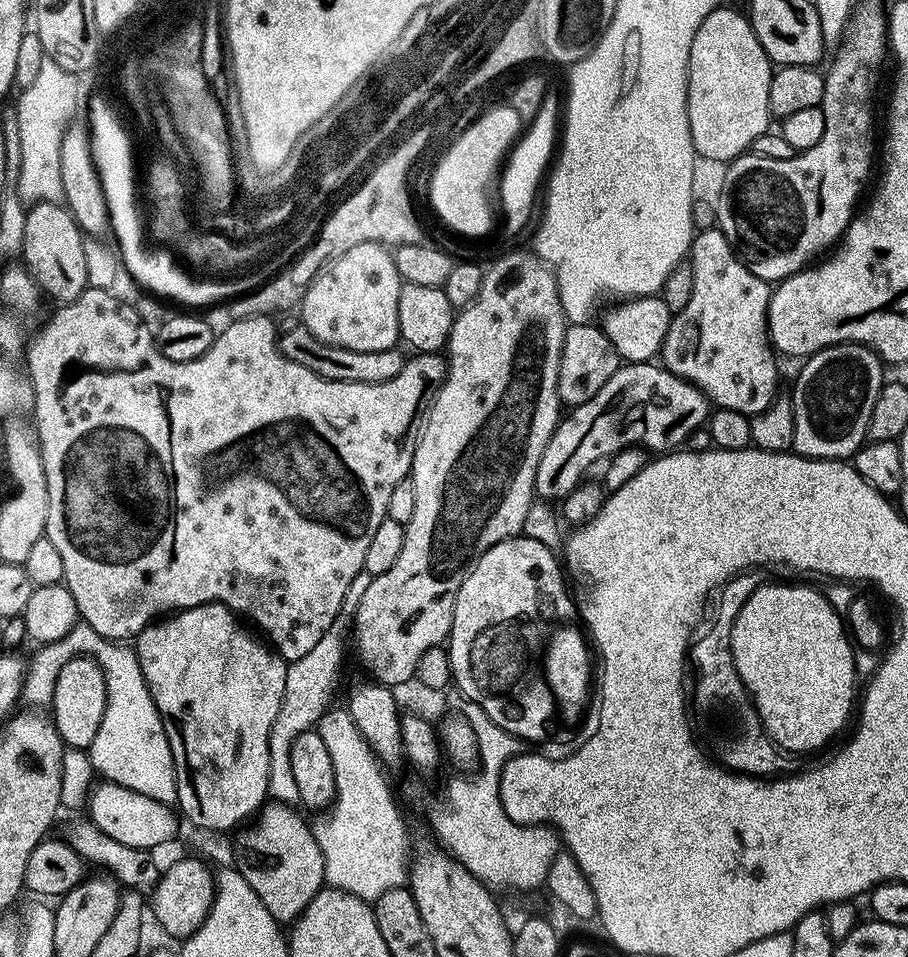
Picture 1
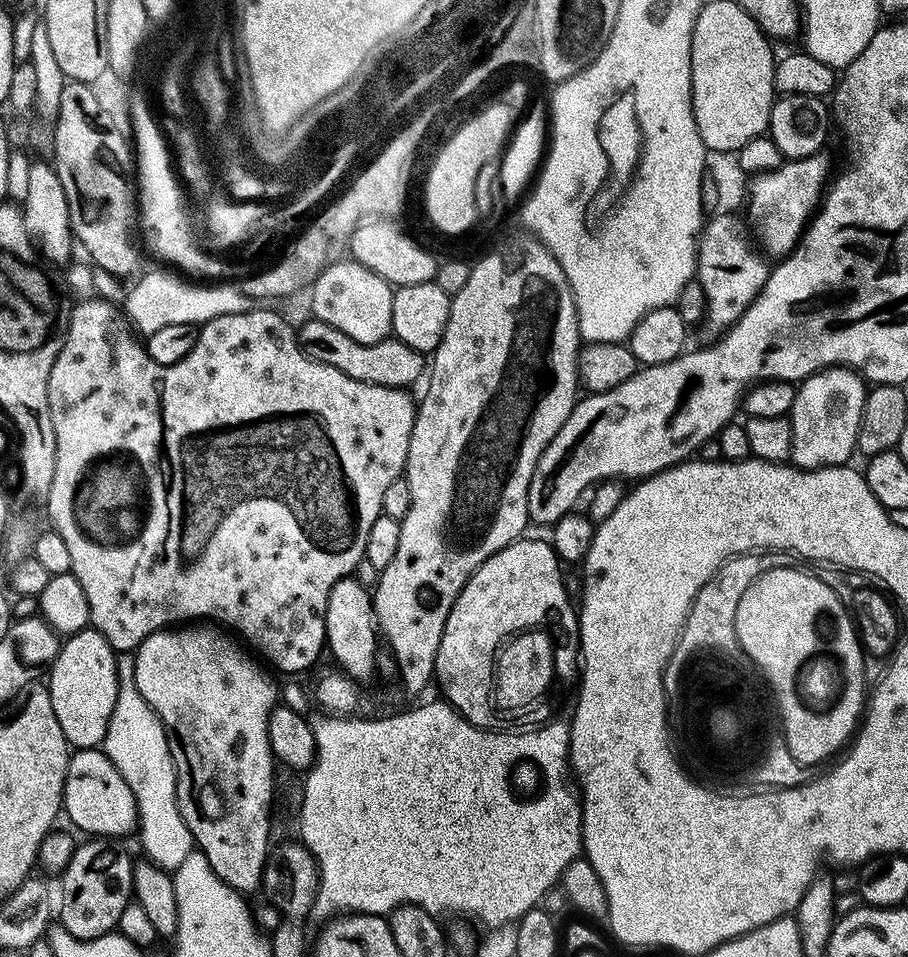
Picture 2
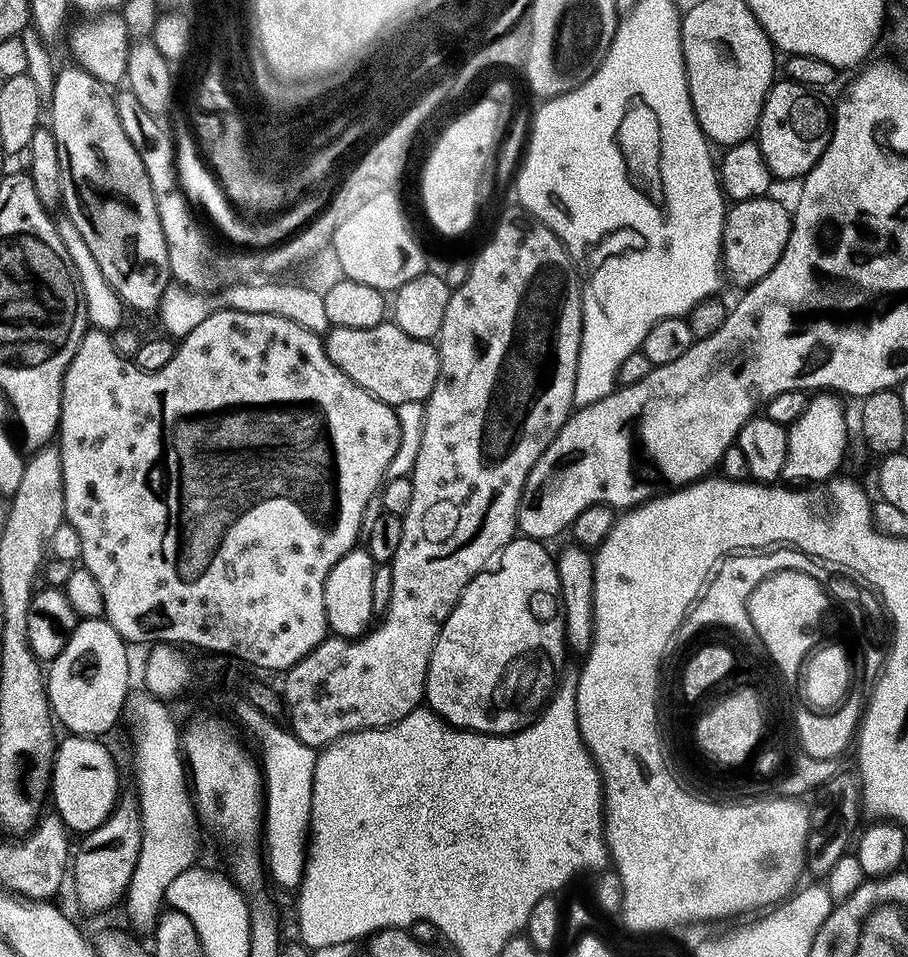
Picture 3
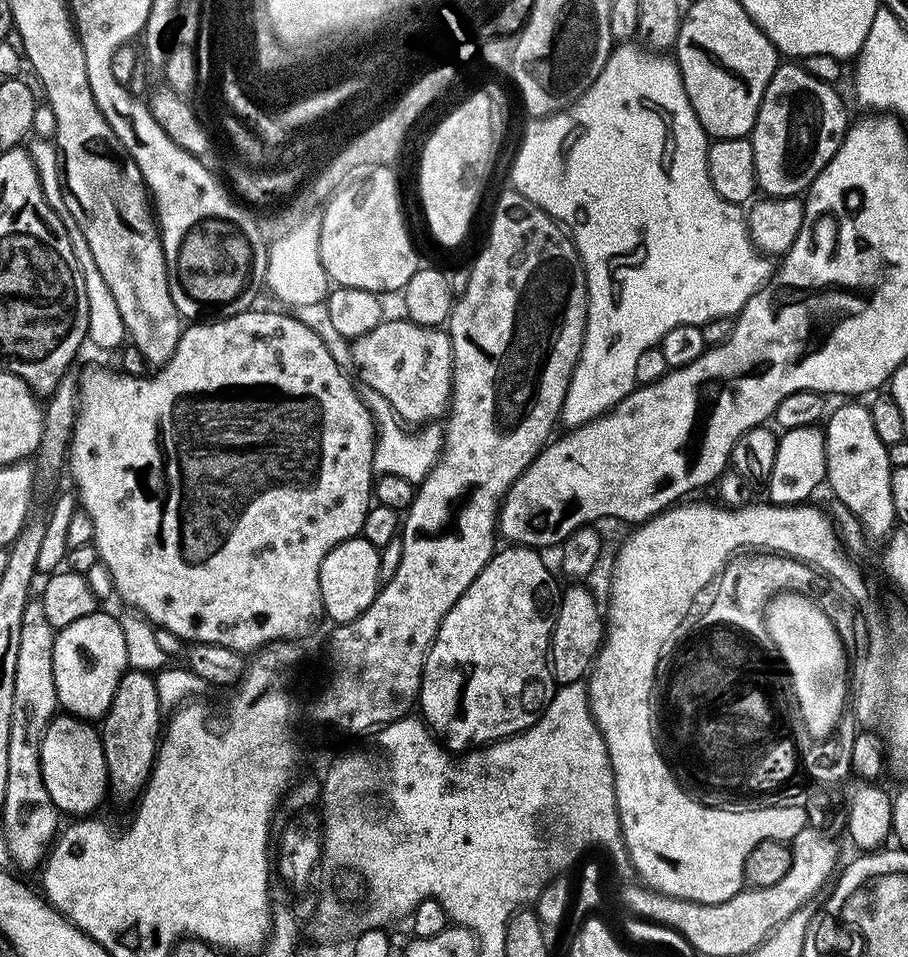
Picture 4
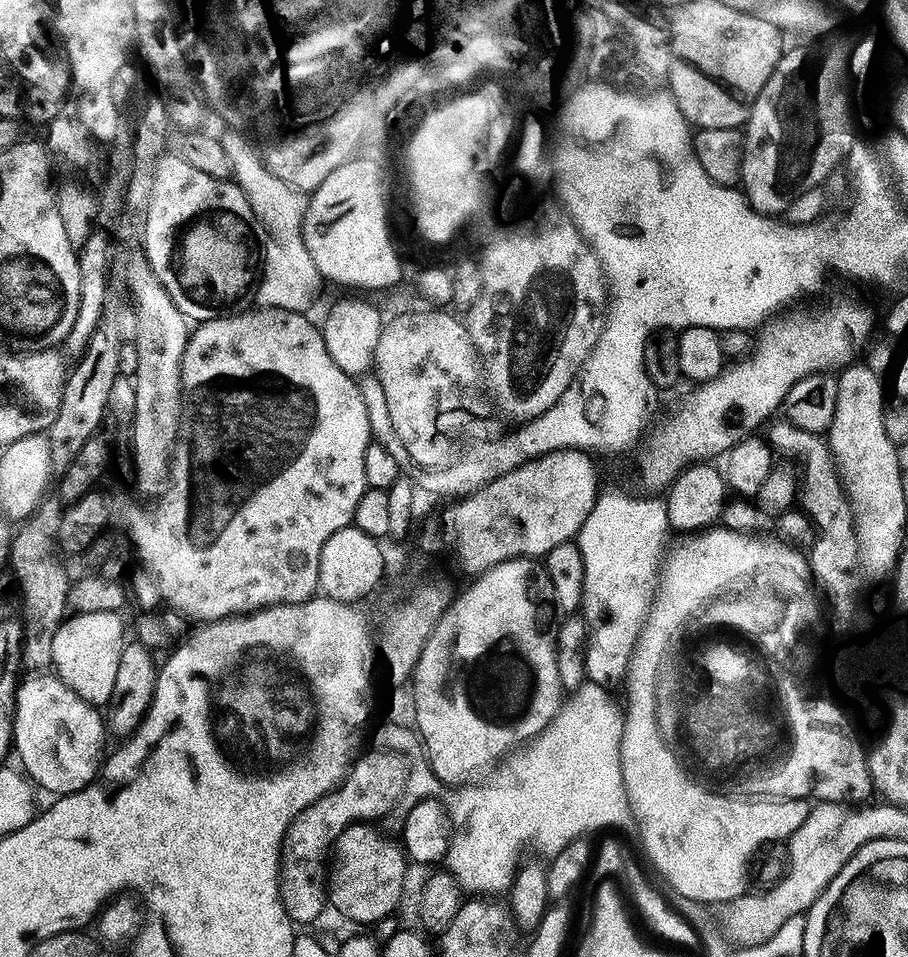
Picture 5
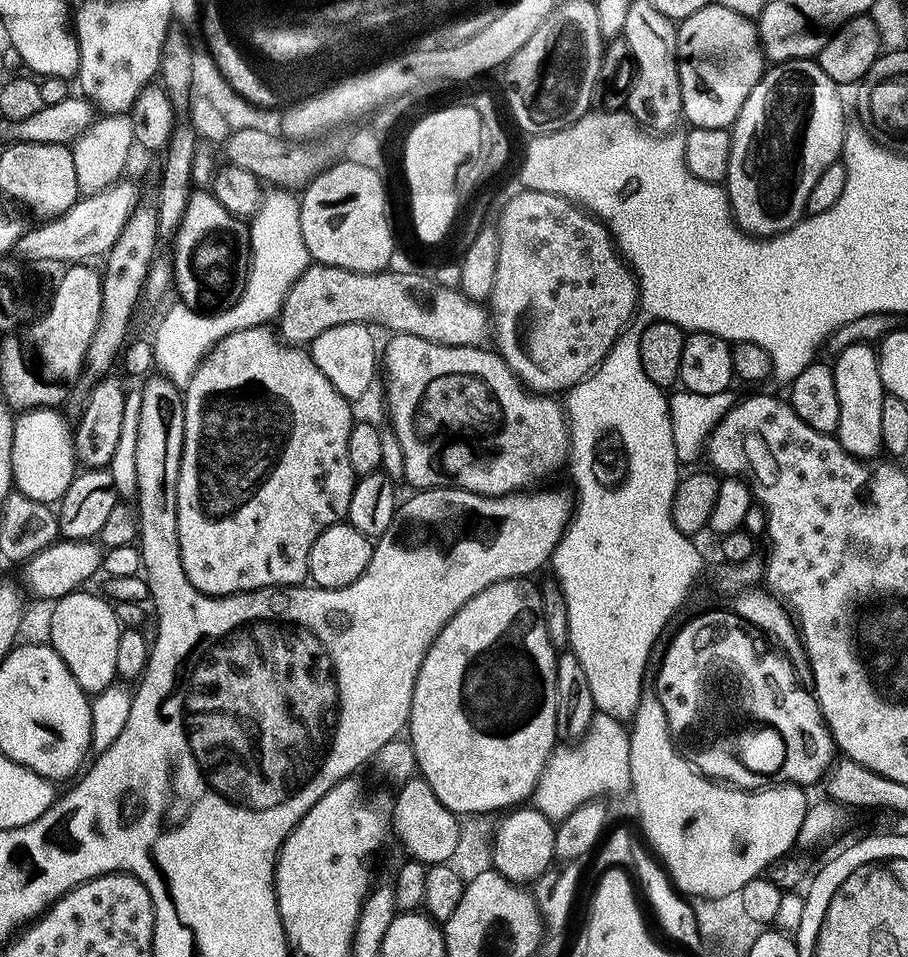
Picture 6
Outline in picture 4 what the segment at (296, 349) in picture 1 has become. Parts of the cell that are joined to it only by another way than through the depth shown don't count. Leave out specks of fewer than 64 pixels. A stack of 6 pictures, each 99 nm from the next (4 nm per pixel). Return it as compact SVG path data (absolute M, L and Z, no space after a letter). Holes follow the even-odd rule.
M407 318L383 319L378 326L374 326L374 330L351 341L351 347L355 371L361 376L359 379L388 399L405 425L424 426L431 421L439 421L445 415L445 405L452 399L452 343L443 327L427 328Z

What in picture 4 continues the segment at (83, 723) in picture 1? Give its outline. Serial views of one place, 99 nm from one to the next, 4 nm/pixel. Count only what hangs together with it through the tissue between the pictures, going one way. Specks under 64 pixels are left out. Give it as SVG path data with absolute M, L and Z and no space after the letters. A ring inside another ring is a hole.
M97 610L55 633L53 676L56 698L65 713L88 722L99 721L112 704L118 682L129 671L125 639L117 617Z

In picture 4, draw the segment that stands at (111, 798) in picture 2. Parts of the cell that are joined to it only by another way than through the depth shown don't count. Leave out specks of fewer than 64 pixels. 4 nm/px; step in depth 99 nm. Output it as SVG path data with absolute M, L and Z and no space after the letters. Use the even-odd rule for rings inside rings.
M60 714L52 725L43 729L40 742L40 769L46 790L61 813L73 812L76 818L95 813L109 791L108 767L104 743L91 723L71 714Z

